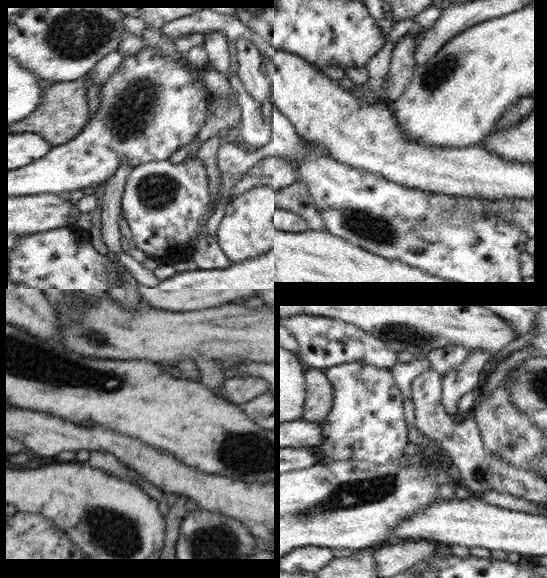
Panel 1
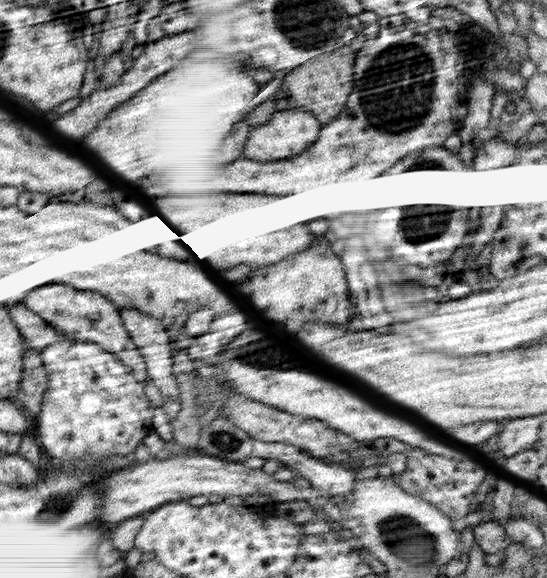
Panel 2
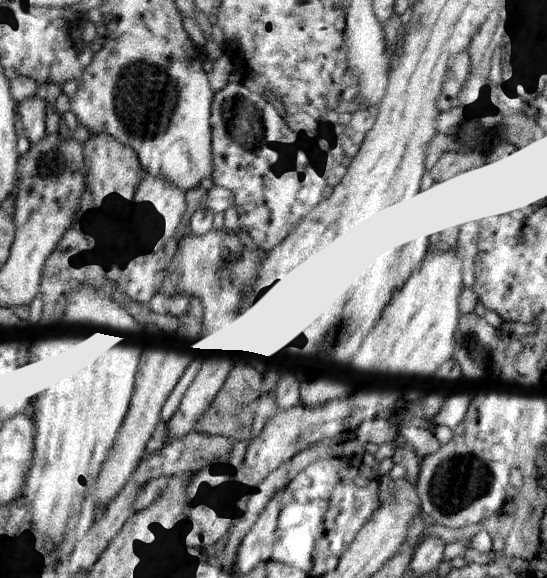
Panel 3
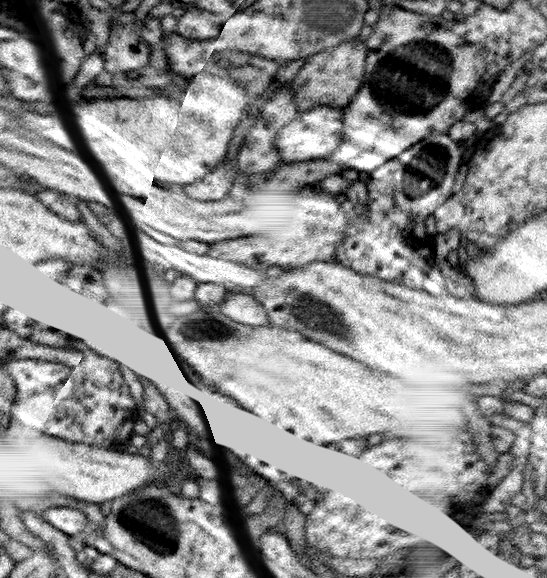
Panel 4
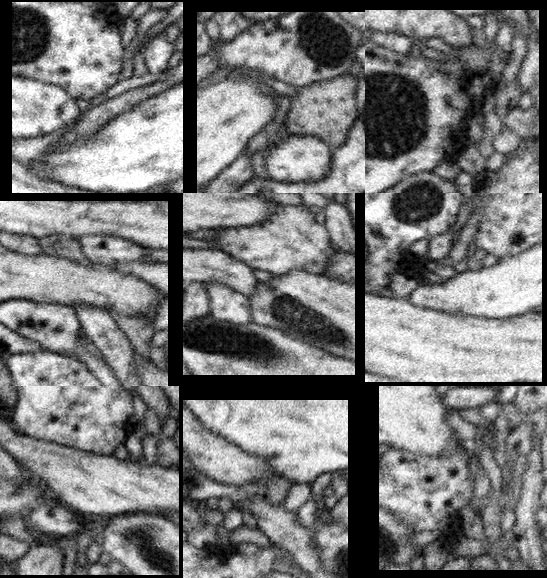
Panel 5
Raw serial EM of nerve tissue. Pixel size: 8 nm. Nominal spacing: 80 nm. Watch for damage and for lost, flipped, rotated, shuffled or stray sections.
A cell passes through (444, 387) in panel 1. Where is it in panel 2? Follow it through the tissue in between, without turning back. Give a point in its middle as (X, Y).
(229, 323)

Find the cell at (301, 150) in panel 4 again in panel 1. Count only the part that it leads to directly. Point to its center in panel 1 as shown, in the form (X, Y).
(14, 151)

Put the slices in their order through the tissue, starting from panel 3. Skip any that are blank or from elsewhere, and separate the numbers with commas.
3, 4, 5, 2, 1

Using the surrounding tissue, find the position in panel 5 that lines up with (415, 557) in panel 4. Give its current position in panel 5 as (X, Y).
(441, 547)

